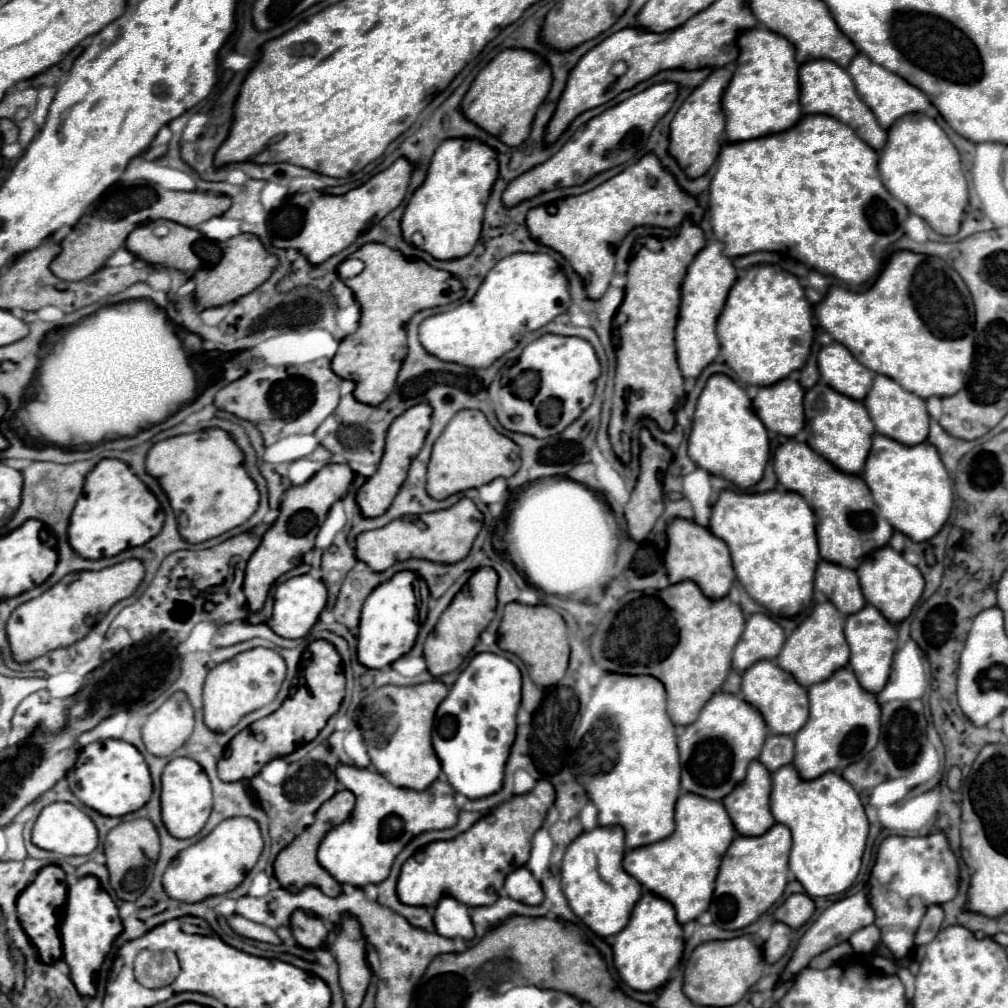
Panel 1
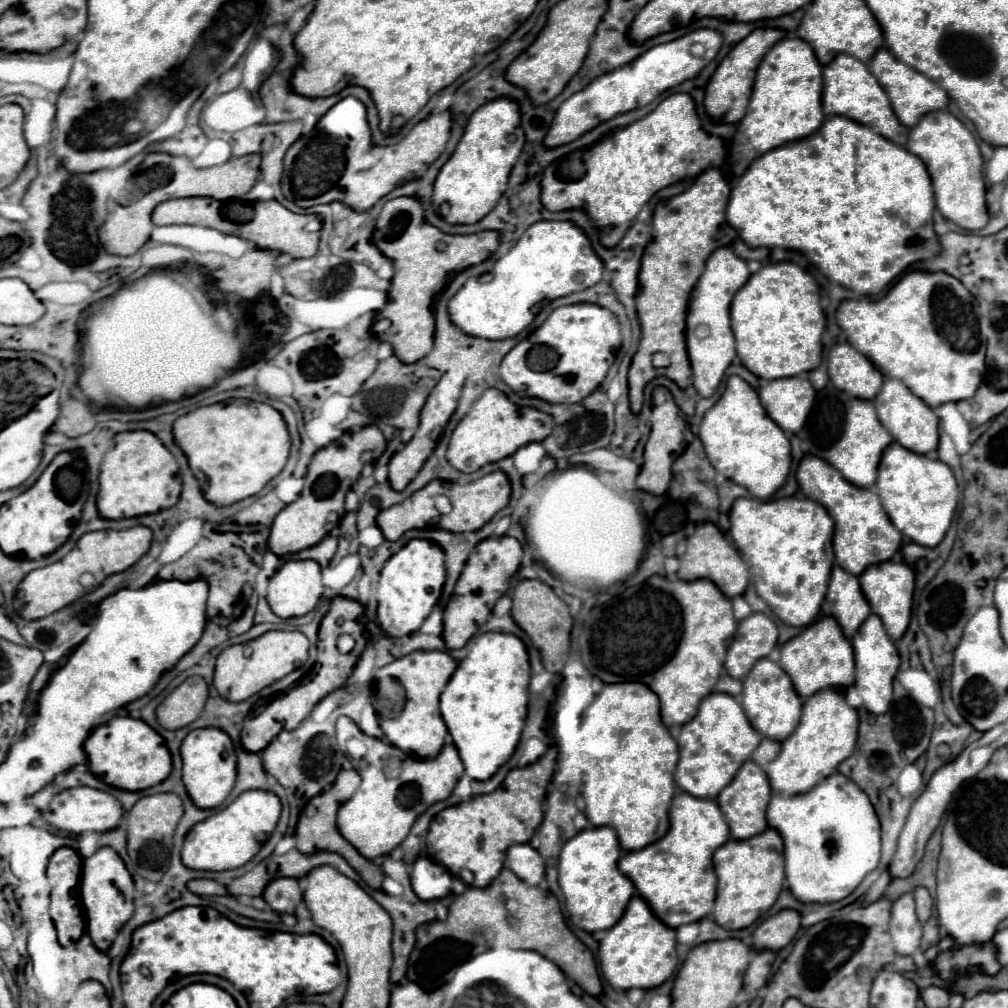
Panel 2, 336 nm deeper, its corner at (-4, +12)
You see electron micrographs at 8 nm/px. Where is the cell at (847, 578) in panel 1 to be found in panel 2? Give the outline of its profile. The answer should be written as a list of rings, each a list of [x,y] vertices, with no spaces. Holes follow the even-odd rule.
[[[833,565],[825,601],[831,605],[831,615],[839,621],[847,637],[851,637],[853,631],[857,631],[857,627],[871,613],[869,603],[859,587],[859,579],[839,565]]]

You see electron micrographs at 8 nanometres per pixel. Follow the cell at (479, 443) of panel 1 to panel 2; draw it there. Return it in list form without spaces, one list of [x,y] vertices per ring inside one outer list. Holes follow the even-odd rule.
[[[485,389],[483,395],[473,403],[471,411],[457,423],[447,447],[447,461],[457,471],[473,473],[489,463],[511,457],[523,445],[543,441],[551,431],[553,421],[549,415],[529,407],[519,409],[501,391]]]

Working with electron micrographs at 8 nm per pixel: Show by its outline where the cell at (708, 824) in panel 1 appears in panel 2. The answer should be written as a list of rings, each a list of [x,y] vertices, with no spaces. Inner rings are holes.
[[[679,793],[673,797],[669,819],[671,819],[671,827],[663,839],[639,849],[639,851],[627,851],[619,859],[619,867],[621,867],[621,871],[625,871],[625,875],[629,875],[629,879],[633,879],[637,891],[649,903],[653,913],[667,927],[677,929],[679,925],[699,921],[711,913],[713,901],[715,901],[715,889],[717,889],[717,875],[713,871],[713,851],[729,839],[729,827],[725,829],[723,813],[715,801],[697,799],[689,793]]]

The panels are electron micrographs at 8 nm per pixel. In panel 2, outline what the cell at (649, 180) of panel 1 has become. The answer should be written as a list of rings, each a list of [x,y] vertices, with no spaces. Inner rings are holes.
[[[673,93],[667,99],[663,99],[645,119],[615,131],[611,137],[601,139],[593,147],[575,151],[571,153],[571,157],[567,155],[551,163],[545,169],[543,179],[541,179],[541,203],[549,211],[583,209],[597,223],[601,231],[601,245],[607,249],[613,249],[627,233],[627,227],[633,225],[641,207],[659,189],[687,181],[687,179],[695,179],[699,177],[699,173],[703,173],[709,167],[721,167],[725,155],[727,155],[725,143],[719,137],[707,135],[701,129],[701,121],[697,119],[693,99],[685,93]]]

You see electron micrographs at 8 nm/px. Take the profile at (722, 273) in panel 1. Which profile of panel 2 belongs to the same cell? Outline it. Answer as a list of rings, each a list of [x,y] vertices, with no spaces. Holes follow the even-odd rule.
[[[731,247],[715,249],[701,273],[687,311],[687,353],[693,369],[693,387],[701,397],[711,397],[719,387],[725,369],[735,357],[735,337],[729,325],[729,305],[739,287],[749,279],[747,263],[733,253]]]

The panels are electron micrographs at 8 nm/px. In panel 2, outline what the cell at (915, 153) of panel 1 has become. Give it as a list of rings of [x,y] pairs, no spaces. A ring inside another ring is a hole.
[[[931,111],[909,129],[907,149],[917,155],[933,181],[933,195],[937,211],[957,223],[961,229],[979,231],[987,225],[989,213],[985,207],[985,183],[983,183],[983,157],[971,131],[949,111]]]

